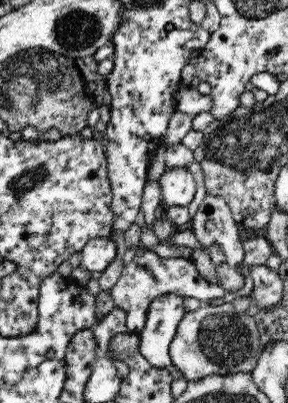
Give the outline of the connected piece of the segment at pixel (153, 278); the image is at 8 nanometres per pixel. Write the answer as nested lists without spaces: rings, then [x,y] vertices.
[[[138,249],[133,260],[125,265],[122,275],[110,289],[115,305],[125,312],[126,327],[130,333],[138,333],[143,328],[149,303],[161,294],[177,294],[182,298],[195,297],[202,303],[207,303],[211,299],[223,297],[225,292],[223,286],[207,282],[189,259],[161,259],[151,249]]]

